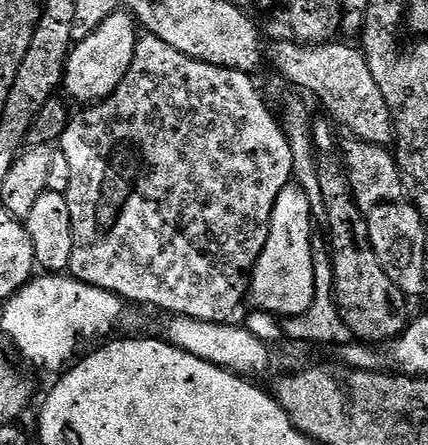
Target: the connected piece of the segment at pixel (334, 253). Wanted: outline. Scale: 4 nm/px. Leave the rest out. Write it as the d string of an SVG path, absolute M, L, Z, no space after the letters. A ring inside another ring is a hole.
M321 163L317 167L317 191L325 198L325 223L329 226L329 260L333 263L333 297L350 336L364 344L380 345L404 333L411 322L406 296L393 286L378 261L369 239L367 221L354 201L342 164Z

